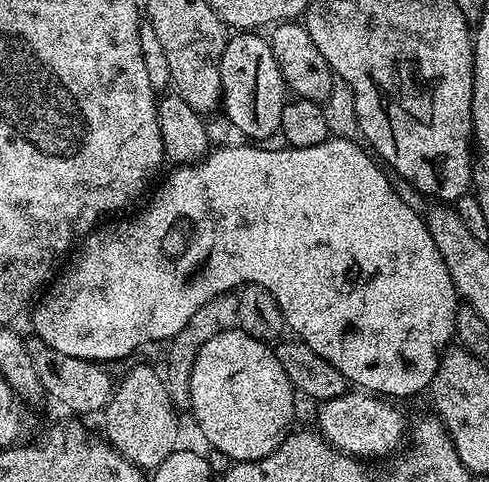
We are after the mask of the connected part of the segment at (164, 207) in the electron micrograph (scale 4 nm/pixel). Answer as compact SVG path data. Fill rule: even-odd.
M330 136L328 141L315 147L298 149L261 149L265 147L257 143L241 144L245 145L214 148L205 154L204 161L174 168L174 173L162 183L161 190L154 195L153 202L138 217L133 217L130 221L117 221L114 225L98 224L97 228L80 242L73 266L57 282L54 280L48 286L49 294L41 302L36 302L38 305L33 313L32 332L40 341L47 343L47 347L55 347L55 351L63 351L63 355L75 355L75 359L87 359L98 363L121 361L124 357L131 356L140 345L149 345L152 341L165 343L179 335L179 331L187 327L191 315L195 315L195 311L199 311L203 303L211 303L211 299L215 299L219 294L236 290L238 287L258 285L271 291L271 295L275 295L275 303L279 303L283 311L286 326L290 330L294 329L297 332L294 334L303 344L311 347L315 355L327 359L327 363L331 363L335 371L343 374L350 386L360 387L386 399L413 397L424 389L426 392L433 384L433 376L437 364L441 362L442 353L454 340L455 315L459 308L455 283L452 282L447 264L431 239L426 218L421 213L417 214L393 190L393 185L389 182L390 174L364 148L361 150L356 140Z

